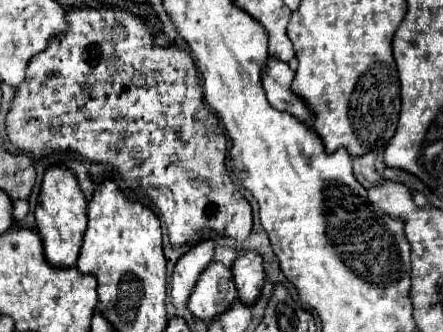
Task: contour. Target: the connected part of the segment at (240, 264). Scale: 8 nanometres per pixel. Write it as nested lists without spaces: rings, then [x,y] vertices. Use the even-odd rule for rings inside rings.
[[[241,252],[233,264],[233,280],[239,292],[239,300],[245,306],[253,306],[261,294],[265,272],[263,260],[257,252]]]

